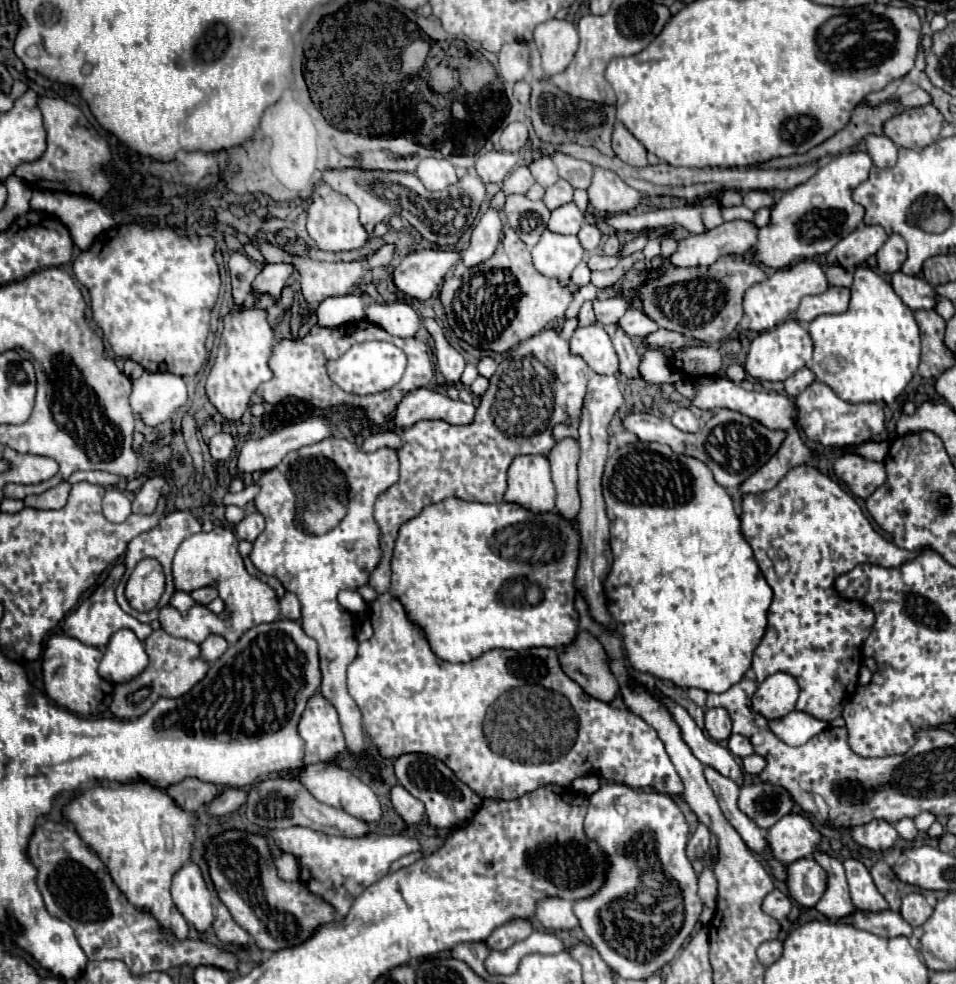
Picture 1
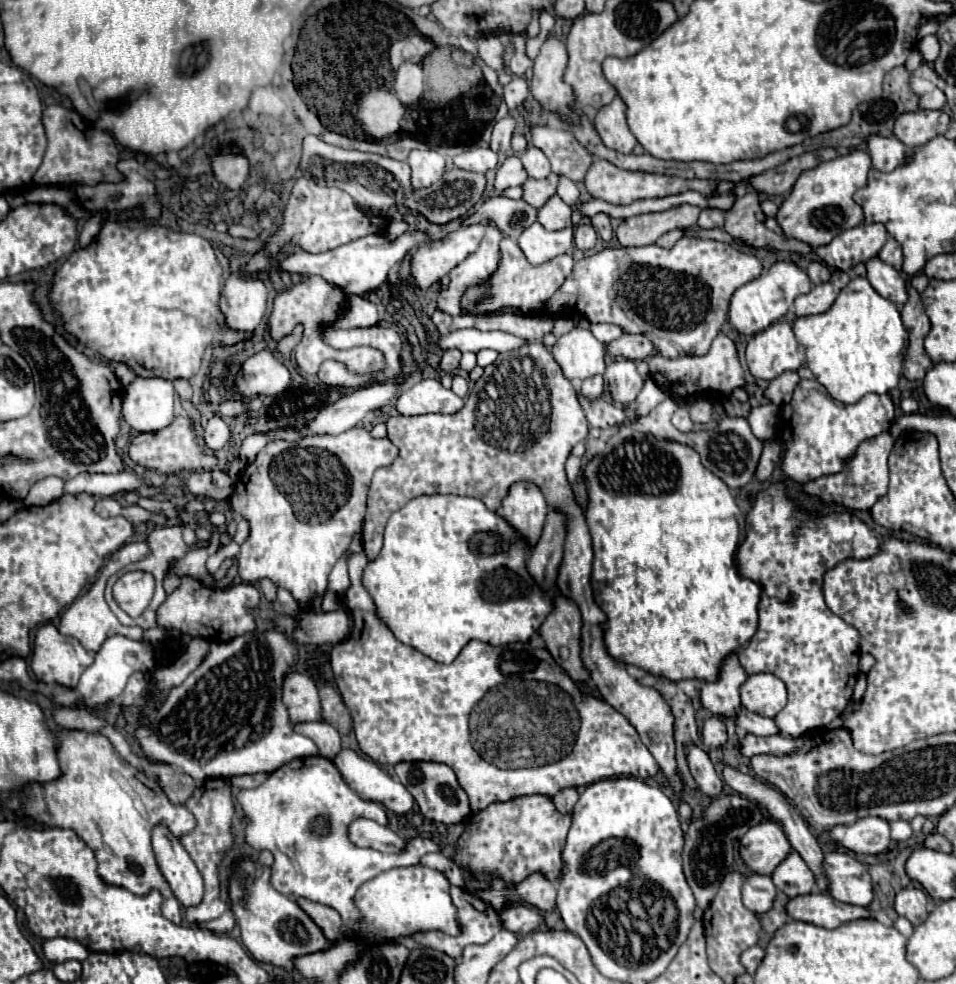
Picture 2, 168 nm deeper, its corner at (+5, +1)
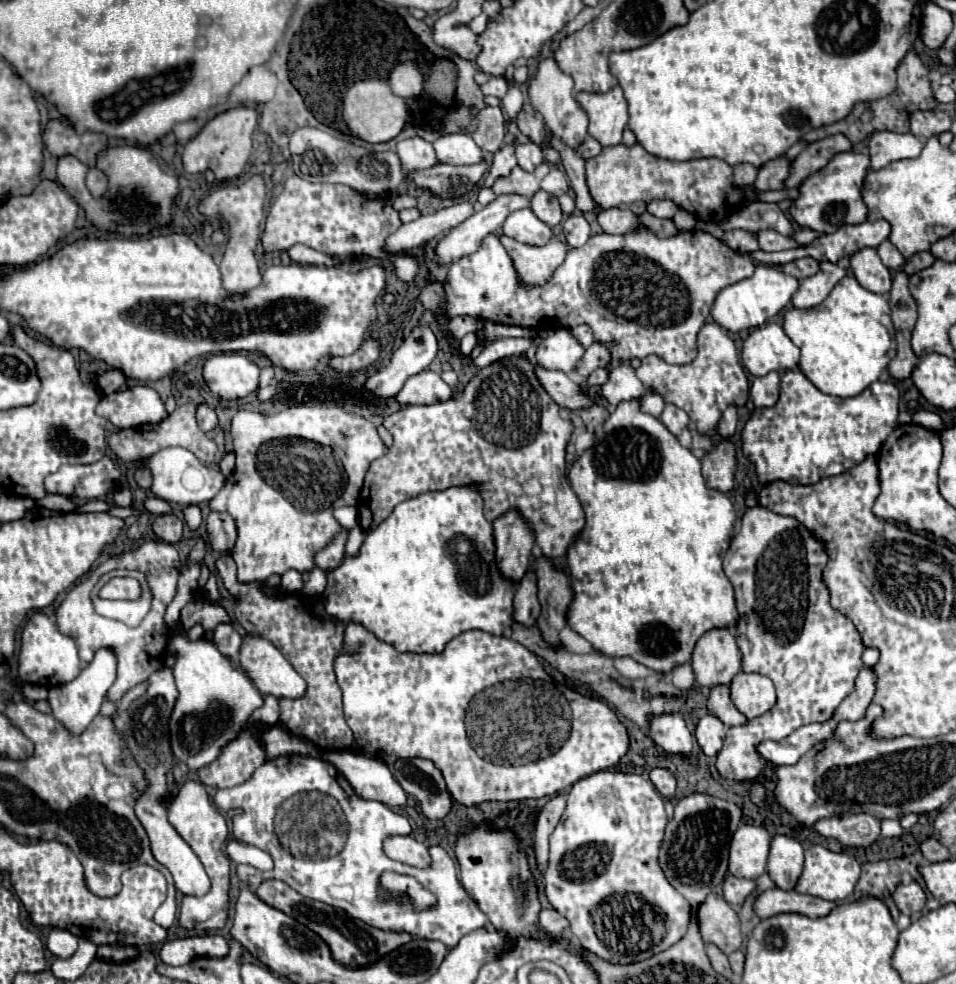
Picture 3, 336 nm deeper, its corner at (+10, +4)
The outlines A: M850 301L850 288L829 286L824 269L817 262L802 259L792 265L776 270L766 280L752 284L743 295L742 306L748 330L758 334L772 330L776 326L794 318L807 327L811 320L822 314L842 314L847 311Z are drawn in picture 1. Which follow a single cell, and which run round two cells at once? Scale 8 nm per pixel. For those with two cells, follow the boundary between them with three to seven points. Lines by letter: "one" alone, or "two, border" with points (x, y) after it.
A: two, border (829, 287), (821, 293), (806, 295), (799, 302), (794, 316)

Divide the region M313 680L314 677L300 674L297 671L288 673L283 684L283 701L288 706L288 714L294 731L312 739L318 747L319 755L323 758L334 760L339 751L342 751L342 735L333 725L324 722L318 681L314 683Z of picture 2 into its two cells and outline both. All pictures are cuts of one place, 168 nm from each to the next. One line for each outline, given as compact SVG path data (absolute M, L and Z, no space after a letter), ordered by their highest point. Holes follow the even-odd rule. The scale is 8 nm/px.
M291 671L283 684L283 701L293 725L324 722L318 681L314 677Z
M306 722L293 725L294 731L314 741L319 755L334 760L342 751L341 734L333 725L325 722Z

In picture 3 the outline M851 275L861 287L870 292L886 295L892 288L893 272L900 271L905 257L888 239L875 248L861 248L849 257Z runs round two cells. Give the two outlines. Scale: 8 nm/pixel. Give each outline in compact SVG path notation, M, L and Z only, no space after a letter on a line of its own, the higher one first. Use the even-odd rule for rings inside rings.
M888 239L881 242L876 250L879 258L881 258L881 262L883 262L887 268L890 268L890 271L900 271L904 266L906 261L905 257Z
M861 248L852 254L849 260L851 275L857 279L861 287L876 294L890 294L893 272L881 262L875 248Z

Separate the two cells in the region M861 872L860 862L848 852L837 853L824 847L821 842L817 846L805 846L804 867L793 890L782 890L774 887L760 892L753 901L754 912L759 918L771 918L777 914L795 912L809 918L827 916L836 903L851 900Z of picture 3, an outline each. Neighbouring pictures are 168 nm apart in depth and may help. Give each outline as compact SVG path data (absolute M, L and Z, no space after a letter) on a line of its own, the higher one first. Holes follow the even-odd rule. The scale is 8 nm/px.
M821 842L811 848L807 845L804 849L804 867L794 889L800 894L809 894L834 903L844 903L851 900L860 872L860 862L850 853L831 851Z
M774 887L760 892L753 901L754 912L759 918L771 918L777 914L795 912L809 918L827 916L836 903L809 894Z

